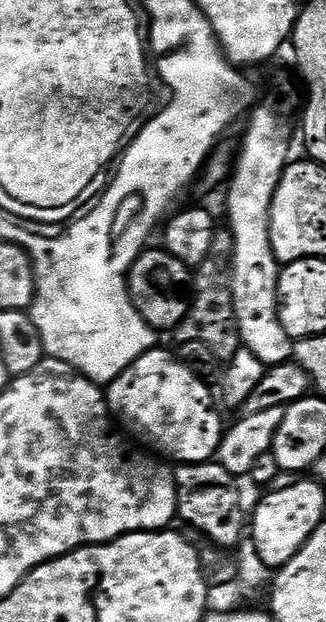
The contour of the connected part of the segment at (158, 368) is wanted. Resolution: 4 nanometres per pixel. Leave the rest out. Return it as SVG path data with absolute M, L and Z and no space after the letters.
M155 349L144 352L131 367L124 369L118 379L108 384L104 394L111 412L116 413L117 422L121 426L123 423L136 438L143 439L151 452L167 460L175 459L178 465L209 463L218 454L224 422L214 412L216 395L206 388L206 383L185 362Z

